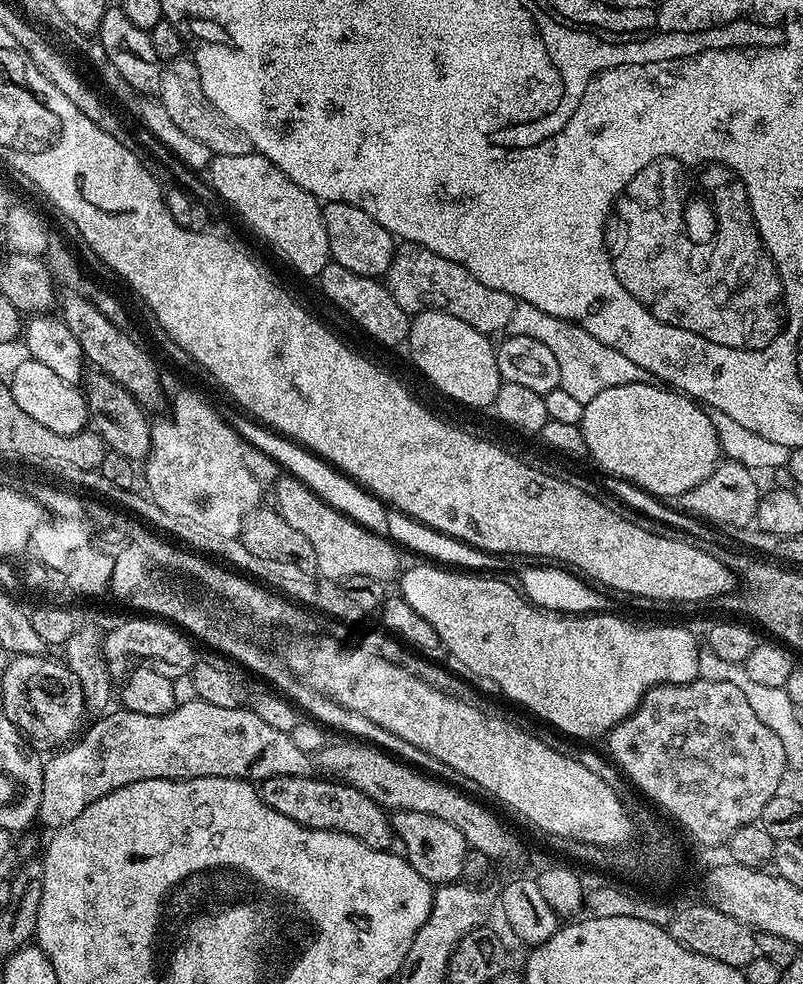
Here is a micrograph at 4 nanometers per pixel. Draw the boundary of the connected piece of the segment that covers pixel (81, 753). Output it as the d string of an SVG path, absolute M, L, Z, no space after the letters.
M189 698L160 716L112 711L93 719L96 721L83 729L84 737L82 732L75 742L45 759L38 820L48 830L74 822L90 802L130 782L211 776L259 782L271 776L311 776L314 772L313 757L311 760L289 733L274 730L248 706L210 706L205 700Z

